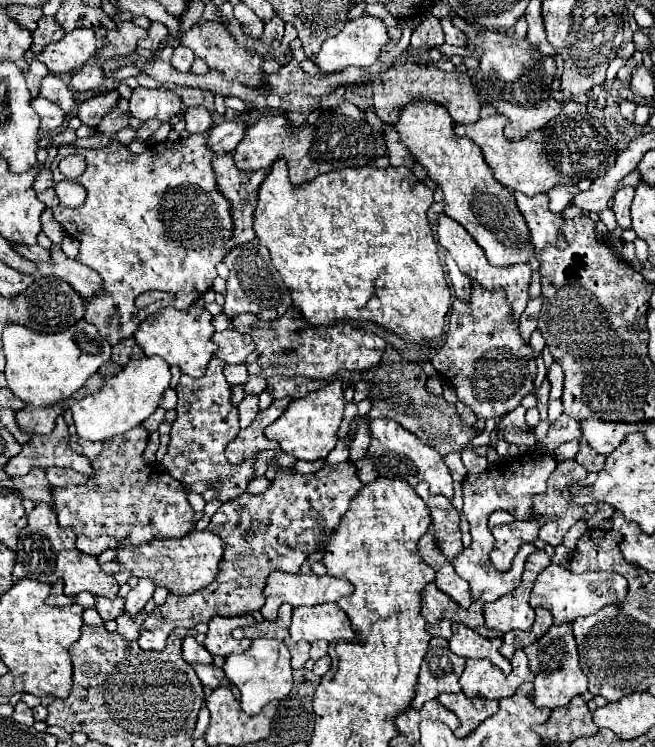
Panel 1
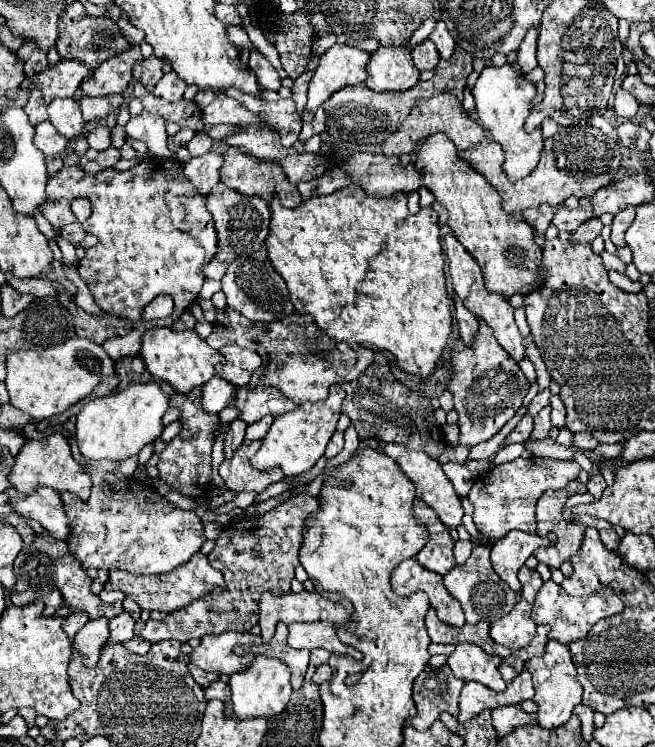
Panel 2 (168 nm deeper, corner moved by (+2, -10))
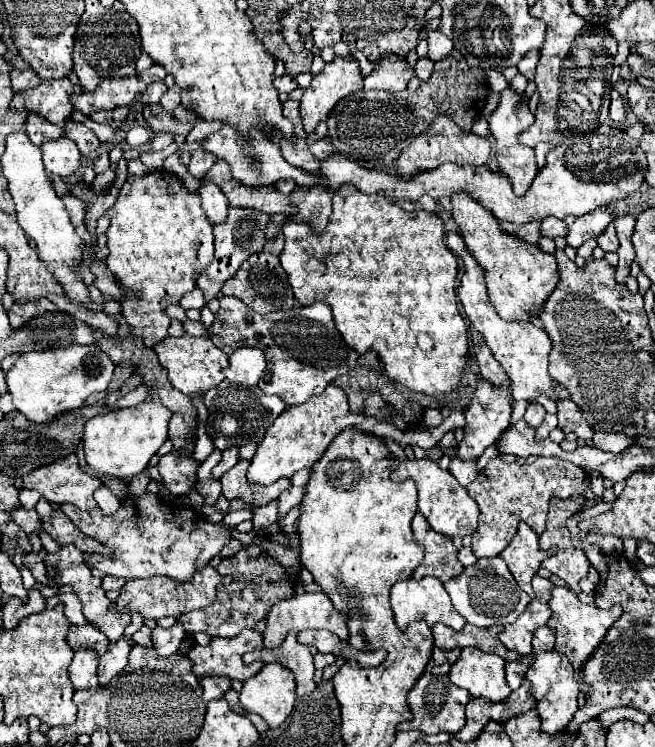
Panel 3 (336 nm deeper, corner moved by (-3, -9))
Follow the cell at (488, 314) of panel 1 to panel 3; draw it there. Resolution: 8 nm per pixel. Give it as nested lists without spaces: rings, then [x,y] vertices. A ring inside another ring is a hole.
[[[477,377],[477,389],[475,389],[475,397],[469,405],[469,409],[465,409],[465,419],[467,419],[467,427],[465,427],[465,437],[459,443],[457,449],[457,459],[461,461],[475,461],[483,455],[483,451],[495,443],[495,439],[509,427],[509,417],[511,417],[511,409],[513,409],[513,397],[501,389],[495,389],[491,383],[483,381],[481,377]]]

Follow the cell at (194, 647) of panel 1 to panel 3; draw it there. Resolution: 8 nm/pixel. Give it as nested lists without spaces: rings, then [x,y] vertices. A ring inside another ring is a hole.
[[[219,675],[203,677],[203,679],[201,679],[201,685],[203,685],[203,699],[205,699],[205,701],[223,699],[225,693],[231,689],[229,677],[219,677]]]

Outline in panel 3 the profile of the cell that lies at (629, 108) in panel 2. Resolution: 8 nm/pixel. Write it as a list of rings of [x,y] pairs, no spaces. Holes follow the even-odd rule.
[[[615,89],[611,91],[611,107],[609,107],[609,117],[611,117],[615,123],[625,121],[625,107],[623,107],[623,99],[621,99],[621,95],[619,95]]]

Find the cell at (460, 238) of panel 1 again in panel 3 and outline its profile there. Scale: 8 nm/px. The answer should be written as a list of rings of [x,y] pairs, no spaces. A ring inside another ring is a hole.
[[[447,233],[447,245],[465,263],[465,273],[463,273],[461,287],[459,287],[459,299],[463,303],[463,311],[465,311],[467,319],[471,321],[471,325],[483,335],[483,339],[489,345],[491,353],[495,355],[495,359],[499,361],[503,371],[507,373],[507,377],[511,381],[511,395],[513,395],[513,399],[515,401],[535,403],[539,395],[547,395],[551,401],[559,401],[557,393],[553,393],[555,391],[555,383],[553,383],[553,379],[547,373],[549,353],[551,353],[551,339],[549,339],[549,335],[543,329],[535,327],[533,323],[525,325],[525,323],[515,323],[515,321],[503,321],[495,313],[495,307],[491,305],[491,301],[487,297],[485,273],[483,273],[483,269],[479,269],[479,263],[467,251],[461,235],[459,233]]]

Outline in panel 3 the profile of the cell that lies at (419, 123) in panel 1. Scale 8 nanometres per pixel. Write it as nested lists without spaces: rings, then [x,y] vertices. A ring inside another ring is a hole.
[[[453,193],[453,219],[457,221],[463,241],[471,255],[485,271],[485,283],[489,291],[489,299],[497,309],[499,317],[505,321],[523,321],[539,317],[547,297],[553,293],[559,281],[555,255],[543,253],[537,245],[527,245],[525,241],[507,235],[501,231],[499,221],[491,215],[491,211],[483,209],[477,201],[473,201],[467,193]]]

